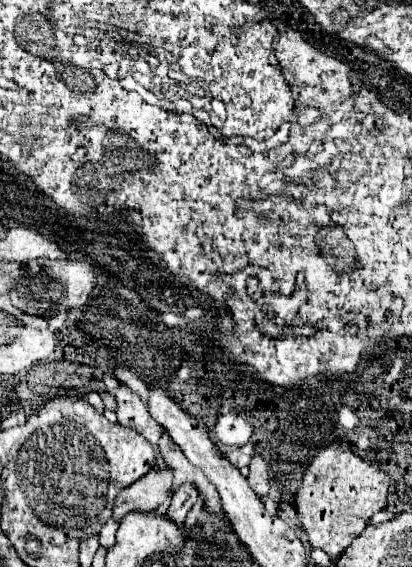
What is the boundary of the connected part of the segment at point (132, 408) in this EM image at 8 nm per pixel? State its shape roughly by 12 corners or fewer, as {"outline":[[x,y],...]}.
{"outline":[[124,384],[116,390],[118,424],[156,448],[152,470],[168,468],[158,442],[162,426]]}

